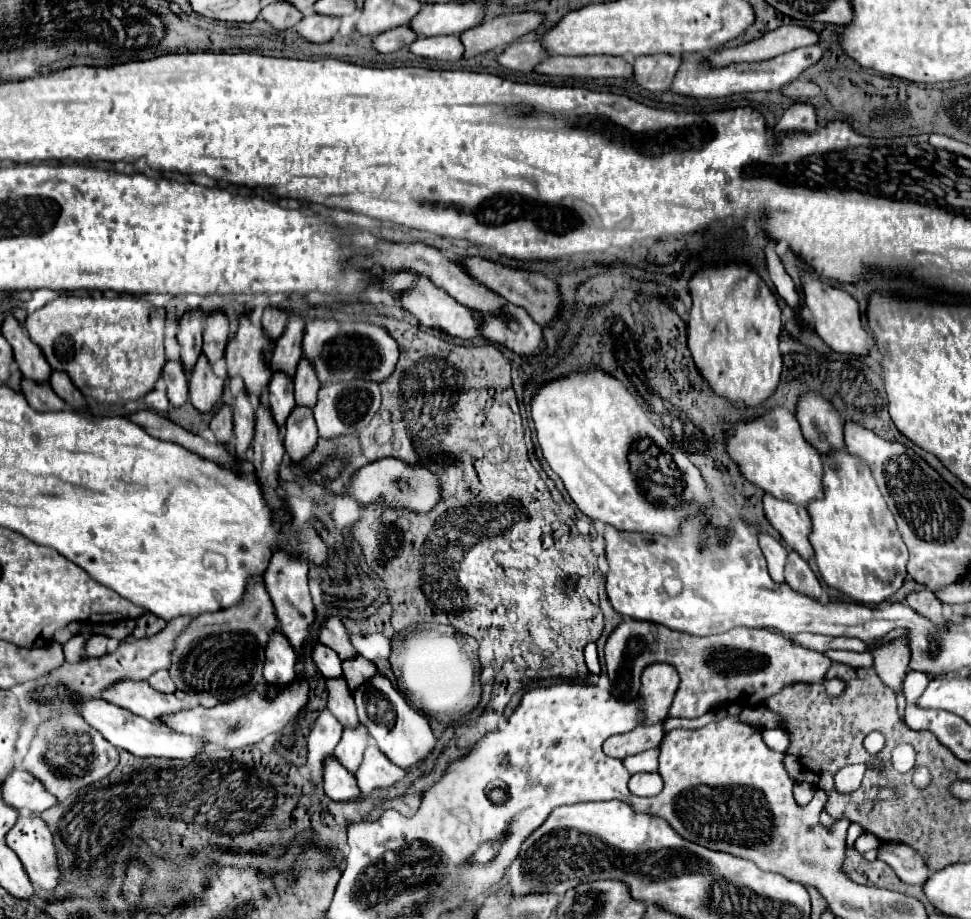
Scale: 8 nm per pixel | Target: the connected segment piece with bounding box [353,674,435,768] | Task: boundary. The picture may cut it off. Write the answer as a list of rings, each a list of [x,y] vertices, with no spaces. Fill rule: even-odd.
[[[383,674],[371,676],[369,682],[361,684],[361,688],[357,688],[357,692],[353,692],[353,698],[355,698],[359,722],[367,726],[367,730],[369,730],[371,738],[375,740],[375,744],[379,746],[379,750],[393,764],[397,764],[401,768],[409,768],[431,752],[431,748],[435,744],[435,736],[429,728],[427,716],[413,710],[407,704],[407,700],[403,700],[403,696],[393,688],[393,684]]]

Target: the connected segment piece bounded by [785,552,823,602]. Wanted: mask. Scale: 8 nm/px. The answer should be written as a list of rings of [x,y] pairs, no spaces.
[[[789,552],[787,566],[785,566],[785,582],[795,592],[801,592],[801,594],[805,594],[817,602],[823,600],[823,590],[821,590],[817,576],[809,568],[809,564],[805,560],[801,560],[795,552]]]

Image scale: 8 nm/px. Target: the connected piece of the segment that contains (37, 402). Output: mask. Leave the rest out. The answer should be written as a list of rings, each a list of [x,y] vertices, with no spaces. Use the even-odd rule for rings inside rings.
[[[23,380],[23,396],[27,398],[29,406],[37,412],[61,412],[65,408],[63,400],[53,392],[47,384],[35,384],[31,380]]]

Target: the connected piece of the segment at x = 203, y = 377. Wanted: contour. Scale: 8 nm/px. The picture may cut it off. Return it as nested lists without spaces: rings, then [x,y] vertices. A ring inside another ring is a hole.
[[[201,356],[189,376],[189,402],[199,412],[213,412],[223,398],[225,378],[219,378],[205,356]]]

